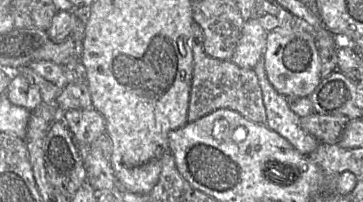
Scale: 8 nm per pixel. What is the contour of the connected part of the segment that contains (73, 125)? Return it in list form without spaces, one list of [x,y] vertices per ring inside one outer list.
[[[93,107],[60,112],[59,118],[67,125],[78,146],[90,145],[106,135],[105,119]]]

